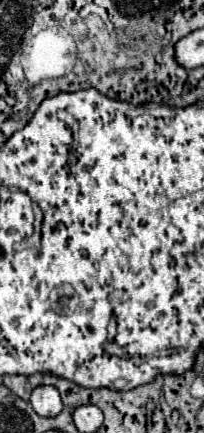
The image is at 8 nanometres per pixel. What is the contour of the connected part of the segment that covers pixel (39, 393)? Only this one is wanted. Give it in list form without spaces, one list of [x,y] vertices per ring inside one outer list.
[[[38,385],[38,387],[34,387],[34,391],[30,395],[30,403],[32,403],[34,411],[38,415],[44,415],[44,417],[54,417],[62,409],[60,393],[52,385]]]

